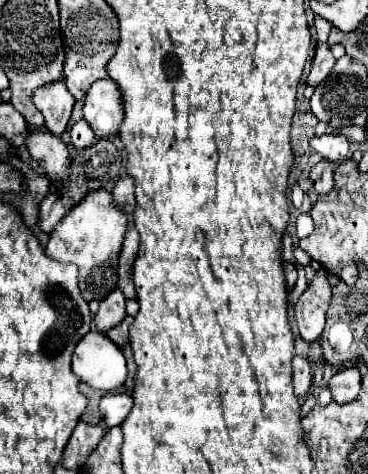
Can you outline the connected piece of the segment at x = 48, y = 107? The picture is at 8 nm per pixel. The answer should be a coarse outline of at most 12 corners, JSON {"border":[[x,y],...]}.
{"border":[[65,81],[37,87],[35,107],[45,127],[61,135],[73,109]]}

